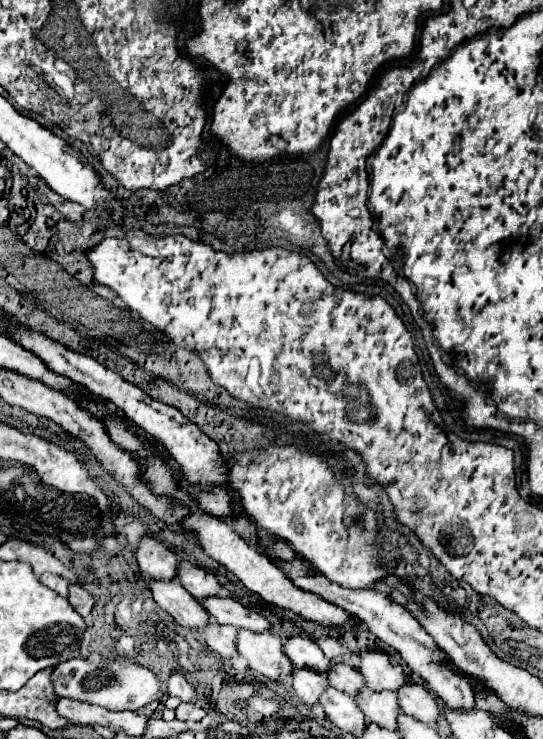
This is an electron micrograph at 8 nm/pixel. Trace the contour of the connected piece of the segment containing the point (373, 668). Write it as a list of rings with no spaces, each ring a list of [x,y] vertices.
[[[368,650],[360,654],[362,664],[360,664],[360,672],[366,678],[366,688],[372,692],[398,692],[400,684],[408,682],[400,662],[394,658],[390,658],[386,652],[376,652],[376,650]]]

